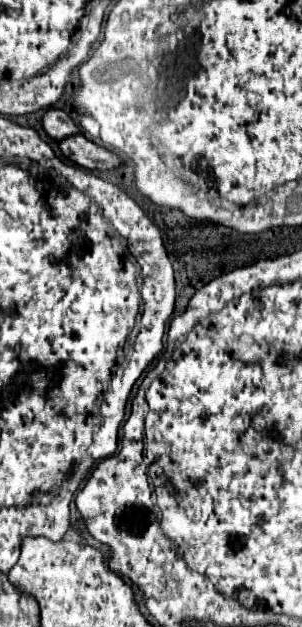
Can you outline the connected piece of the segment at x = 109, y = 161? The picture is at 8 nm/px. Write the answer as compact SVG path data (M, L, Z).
M83 134L63 138L59 142L59 150L63 152L65 158L87 170L113 170L119 164L119 158L115 154L87 140Z

